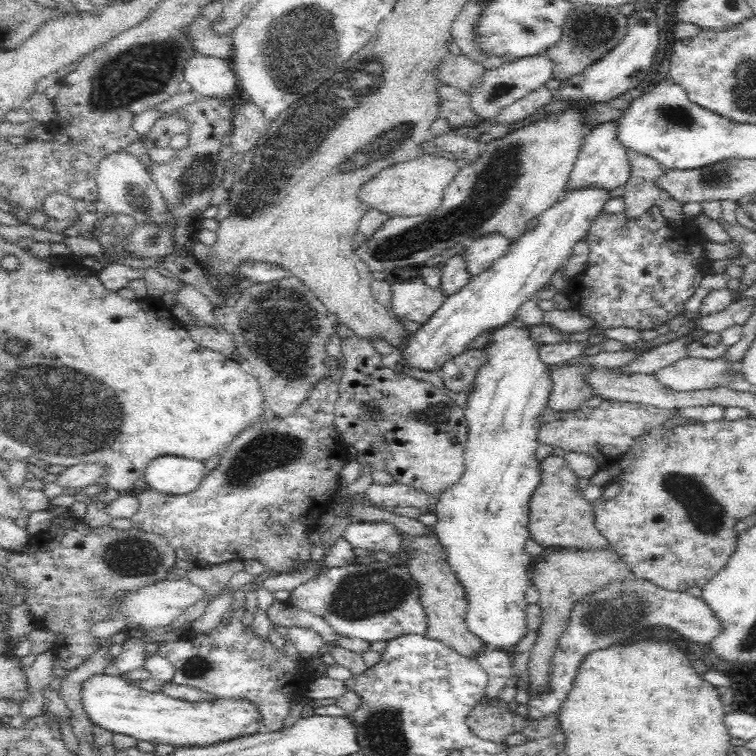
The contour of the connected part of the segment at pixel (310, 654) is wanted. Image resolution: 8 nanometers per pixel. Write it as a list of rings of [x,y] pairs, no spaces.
[[[270,622],[270,629],[276,631],[280,637],[288,642],[292,642],[296,647],[300,658],[310,661],[318,654],[322,648],[322,637],[316,631],[308,628],[291,628]]]

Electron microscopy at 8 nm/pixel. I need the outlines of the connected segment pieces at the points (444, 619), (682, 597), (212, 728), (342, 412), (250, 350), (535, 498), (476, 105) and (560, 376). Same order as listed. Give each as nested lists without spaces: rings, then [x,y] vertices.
[[[431,530],[428,535],[401,534],[401,551],[406,559],[406,568],[418,585],[419,602],[428,619],[426,637],[444,642],[458,654],[474,657],[478,648],[484,643],[480,642],[470,630],[466,630],[466,598],[462,585],[447,562],[447,552],[440,545],[435,532]]]
[[[615,579],[602,586],[596,593],[585,595],[572,608],[562,634],[558,634],[552,658],[550,658],[549,688],[538,696],[529,696],[529,683],[517,691],[516,704],[527,704],[530,718],[544,718],[558,712],[570,690],[574,688],[581,662],[594,651],[625,645],[636,639],[648,628],[666,628],[678,632],[684,640],[696,644],[708,644],[720,630],[720,623],[701,598],[694,598],[686,591],[668,591],[644,579]]]
[[[104,672],[92,676],[83,683],[80,701],[92,726],[96,725],[112,734],[132,736],[136,740],[146,740],[154,744],[170,744],[173,747],[208,746],[222,740],[264,731],[260,713],[248,701],[181,701],[162,692],[140,690],[128,683],[125,676],[108,676]]]
[[[355,335],[351,338],[342,339],[341,351],[345,358],[344,374],[338,382],[338,398],[334,408],[334,427],[338,431],[338,436],[345,446],[352,446],[358,452],[357,458],[364,460],[372,470],[384,471],[394,479],[398,484],[410,486],[418,491],[422,491],[430,496],[439,496],[443,491],[456,484],[465,471],[465,448],[468,442],[468,433],[470,425],[467,424],[466,414],[444,391],[438,389],[429,382],[417,380],[404,374],[398,374],[397,371],[390,370],[390,367],[384,366],[381,354],[374,348],[374,345],[364,339],[357,338]]]
[[[285,276],[272,282],[260,282],[244,289],[236,302],[224,307],[214,307],[214,316],[234,338],[237,349],[246,360],[246,367],[260,383],[267,408],[274,416],[286,418],[309,396],[317,382],[328,377],[324,358],[324,345],[337,330],[337,318],[318,300],[318,297],[296,276]]]
[[[550,455],[538,466],[540,482],[530,494],[528,502],[529,539],[540,547],[582,548],[586,550],[608,549],[606,538],[595,528],[594,511],[582,492],[576,491],[576,474],[564,458]]]
[[[538,55],[530,58],[520,58],[512,63],[506,63],[496,69],[485,69],[484,75],[475,81],[468,91],[464,91],[468,98],[468,105],[477,117],[477,121],[494,119],[502,108],[510,106],[513,102],[525,98],[528,94],[541,88],[553,74],[553,63]]]
[[[569,364],[554,369],[549,375],[552,384],[550,384],[550,396],[546,396],[546,406],[552,408],[554,412],[562,413],[568,412],[568,410],[574,410],[583,405],[587,398],[593,395],[592,389],[588,387],[588,383],[582,377],[582,372],[591,366],[590,364]]]

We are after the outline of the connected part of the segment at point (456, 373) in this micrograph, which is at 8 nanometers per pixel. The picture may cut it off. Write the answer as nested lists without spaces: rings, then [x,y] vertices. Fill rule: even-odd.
[[[487,347],[466,350],[447,360],[441,368],[441,379],[445,388],[456,393],[465,392],[472,384],[478,369],[487,363]]]

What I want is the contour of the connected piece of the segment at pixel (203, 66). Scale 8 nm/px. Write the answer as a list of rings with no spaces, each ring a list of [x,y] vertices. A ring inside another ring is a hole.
[[[195,52],[186,64],[183,76],[193,91],[204,97],[232,100],[238,92],[239,87],[229,60],[206,57]]]

